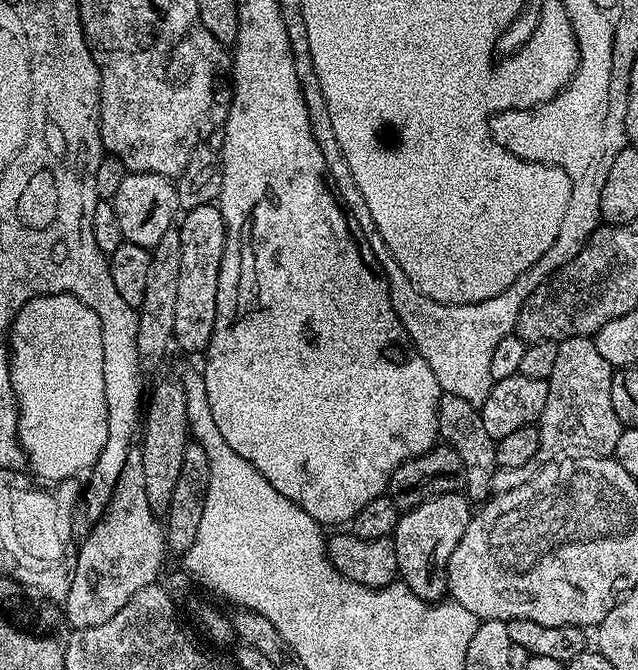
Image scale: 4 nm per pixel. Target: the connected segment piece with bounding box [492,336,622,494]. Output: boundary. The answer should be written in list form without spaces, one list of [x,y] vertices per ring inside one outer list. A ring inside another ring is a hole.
[[[572,336],[569,340],[559,341],[559,346],[558,359],[554,362],[554,370],[547,378],[548,397],[546,398],[546,410],[541,414],[538,421],[540,430],[540,449],[538,454],[534,454],[534,458],[530,462],[526,462],[526,466],[497,468],[494,474],[494,482],[492,483],[493,493],[499,494],[510,490],[518,490],[518,486],[530,482],[540,473],[540,469],[545,464],[557,459],[558,451],[556,452],[556,448],[564,448],[560,450],[575,450],[580,454],[615,453],[622,425],[618,414],[614,414],[614,402],[610,400],[613,365],[608,364],[606,358],[602,358],[602,354],[598,354],[595,339],[587,336]]]

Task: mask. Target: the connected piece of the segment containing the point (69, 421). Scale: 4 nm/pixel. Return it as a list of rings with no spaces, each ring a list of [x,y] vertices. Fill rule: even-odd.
[[[62,294],[53,296],[36,296],[12,320],[12,327],[8,330],[8,365],[10,366],[10,382],[16,395],[16,413],[18,414],[18,434],[20,448],[24,451],[24,458],[27,467],[32,467],[32,472],[40,480],[68,480],[71,476],[76,476],[80,471],[91,469],[96,459],[102,454],[106,446],[106,434],[108,433],[108,407],[106,406],[106,382],[104,381],[104,371],[102,362],[102,322],[86,302],[78,298]]]

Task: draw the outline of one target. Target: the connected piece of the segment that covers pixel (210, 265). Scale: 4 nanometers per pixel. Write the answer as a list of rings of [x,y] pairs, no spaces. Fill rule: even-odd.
[[[207,204],[187,209],[178,227],[182,242],[182,266],[178,270],[178,303],[174,310],[172,339],[175,347],[180,347],[184,352],[203,353],[214,334],[218,274],[226,246],[226,226],[219,207],[216,204]]]

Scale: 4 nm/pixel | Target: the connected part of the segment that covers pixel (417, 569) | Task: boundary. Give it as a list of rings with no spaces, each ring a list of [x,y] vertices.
[[[457,490],[450,494],[442,494],[422,502],[417,508],[407,509],[396,524],[394,543],[398,554],[398,576],[404,580],[404,588],[418,594],[418,598],[429,602],[440,602],[449,595],[448,591],[448,563],[458,550],[458,542],[462,542],[462,534],[466,534],[466,526],[472,521],[473,505],[463,491]]]

